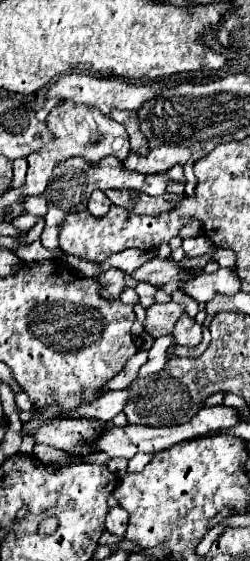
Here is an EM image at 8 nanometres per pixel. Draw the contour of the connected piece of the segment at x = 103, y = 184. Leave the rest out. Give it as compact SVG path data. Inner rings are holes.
M70 157L70 161L58 163L54 167L48 187L44 191L44 199L48 203L48 213L46 213L46 227L42 231L42 245L48 249L58 249L58 225L64 221L66 215L84 211L86 201L94 189L100 189L100 191L134 189L134 191L148 193L148 195L162 195L162 193L166 193L166 185L170 179L172 181L184 179L182 169L174 167L172 171L162 173L162 175L138 175L138 173L130 173L128 169L122 169L122 161L118 161L116 157L104 157L98 165L88 165L88 161L84 157Z

